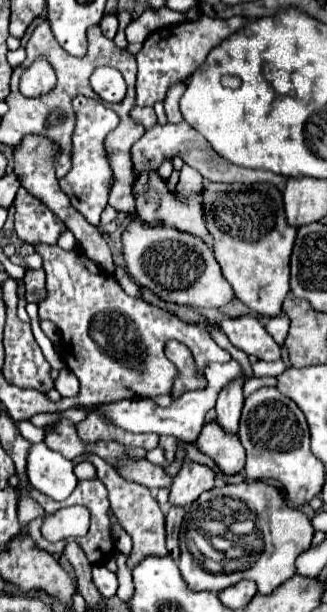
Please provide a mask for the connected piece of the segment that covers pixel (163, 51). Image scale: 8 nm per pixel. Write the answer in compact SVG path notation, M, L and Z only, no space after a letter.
M200 16L196 20L188 20L186 24L170 24L152 32L142 50L136 54L138 60L138 76L136 76L136 104L140 106L154 106L156 100L164 100L168 86L176 80L188 78L208 56L208 52L228 36L238 32L248 20L242 16L232 16L228 20Z

